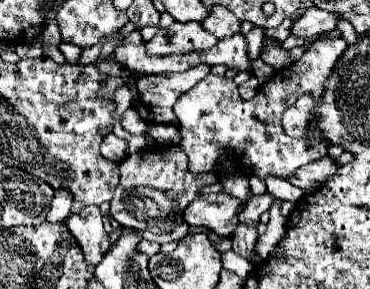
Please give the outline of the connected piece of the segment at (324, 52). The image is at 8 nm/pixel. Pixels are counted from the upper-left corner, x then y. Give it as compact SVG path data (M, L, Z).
M342 38L312 44L312 48L306 50L298 62L276 72L266 82L266 94L258 90L252 100L240 98L234 80L214 74L208 74L194 88L184 92L178 98L178 104L174 104L174 114L178 116L182 134L180 148L190 158L190 172L202 174L206 170L216 170L216 160L226 156L262 180L268 174L286 178L300 166L326 156L328 144L318 140L294 140L286 136L282 128L282 112L292 106L302 94L310 94L314 100L322 98L324 82L328 80L346 46L348 44Z

